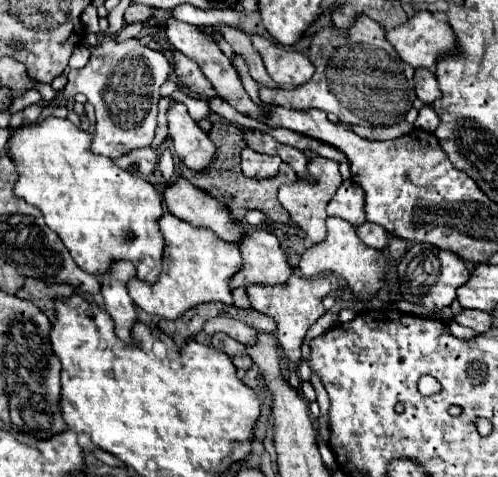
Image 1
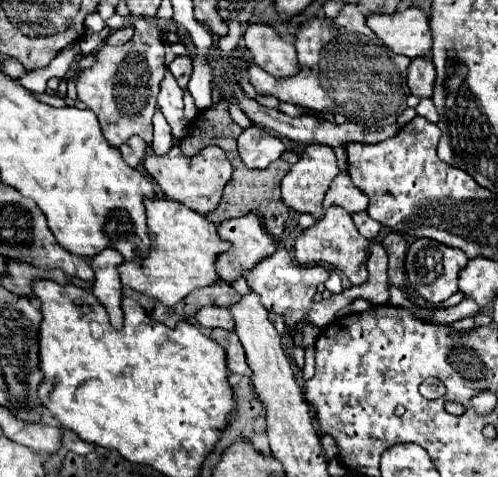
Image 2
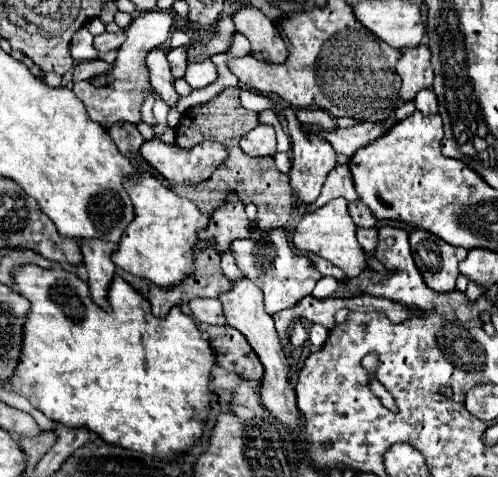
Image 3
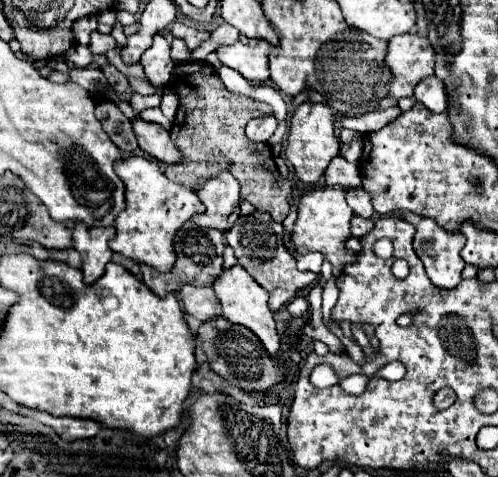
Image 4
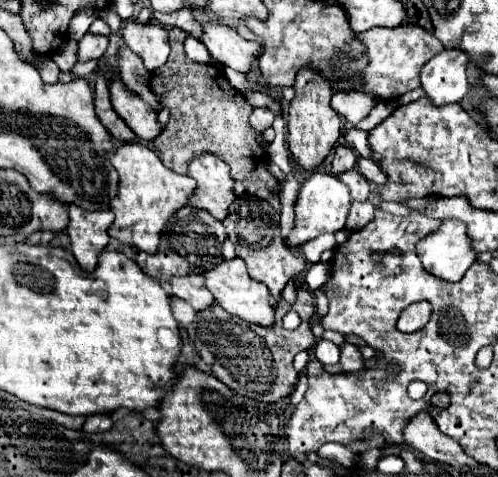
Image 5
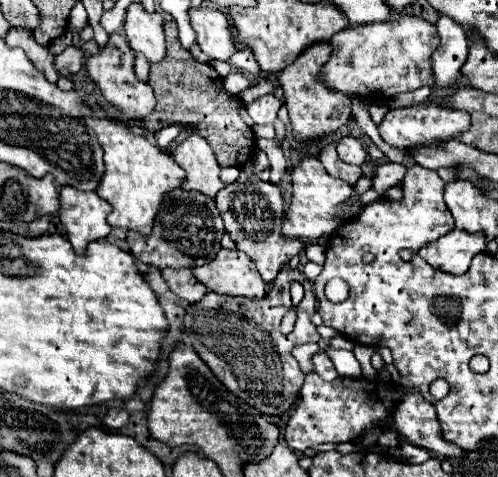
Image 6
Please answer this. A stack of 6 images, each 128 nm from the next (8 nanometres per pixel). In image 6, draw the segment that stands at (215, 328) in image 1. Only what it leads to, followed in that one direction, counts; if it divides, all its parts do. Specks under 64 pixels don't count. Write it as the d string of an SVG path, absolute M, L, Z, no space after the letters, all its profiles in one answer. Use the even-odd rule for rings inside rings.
M166 268L166 270L162 272L162 276L164 276L168 288L170 288L178 298L188 300L190 304L200 302L200 300L204 298L204 294L208 292L208 290L204 288L204 284L200 284L200 282L194 278L192 270L188 270L188 268L180 268L180 270Z

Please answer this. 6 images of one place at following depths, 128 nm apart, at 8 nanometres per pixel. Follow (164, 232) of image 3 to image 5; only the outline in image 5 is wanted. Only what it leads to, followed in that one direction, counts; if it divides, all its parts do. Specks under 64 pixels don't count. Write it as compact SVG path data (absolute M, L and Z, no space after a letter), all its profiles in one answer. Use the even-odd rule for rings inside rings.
M124 142L108 154L110 164L120 176L120 188L116 200L112 200L112 212L116 214L114 224L108 230L110 238L116 238L120 244L128 244L146 254L156 254L160 244L160 234L164 232L168 220L184 206L196 190L196 182L190 176L176 174L164 168L162 160L144 144Z

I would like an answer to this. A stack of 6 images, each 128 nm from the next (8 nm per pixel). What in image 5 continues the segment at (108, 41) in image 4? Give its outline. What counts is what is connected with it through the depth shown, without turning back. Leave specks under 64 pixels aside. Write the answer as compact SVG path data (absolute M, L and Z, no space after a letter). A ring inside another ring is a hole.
M88 32L78 42L78 60L90 60L90 58L102 58L108 48L108 36L98 36Z

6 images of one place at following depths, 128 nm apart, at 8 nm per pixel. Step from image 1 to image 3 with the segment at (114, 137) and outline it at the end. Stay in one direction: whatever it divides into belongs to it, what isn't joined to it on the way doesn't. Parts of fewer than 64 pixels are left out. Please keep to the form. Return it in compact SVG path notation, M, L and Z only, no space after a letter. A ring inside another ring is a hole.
M152 10L152 12L140 14L128 26L128 38L120 46L112 68L106 74L100 74L90 80L74 84L74 88L72 88L74 94L82 100L82 104L86 106L86 110L94 122L104 126L106 130L118 122L128 122L134 126L142 122L140 106L152 94L146 56L150 50L160 48L166 42L166 38L170 36L170 26L172 26L172 16L168 12Z

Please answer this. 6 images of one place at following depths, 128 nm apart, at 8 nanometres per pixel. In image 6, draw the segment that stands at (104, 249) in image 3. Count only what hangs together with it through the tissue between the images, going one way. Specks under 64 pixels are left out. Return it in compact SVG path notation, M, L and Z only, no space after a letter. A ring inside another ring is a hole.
M60 188L60 222L66 228L68 240L74 246L76 254L84 254L86 246L94 240L102 240L110 234L110 224L106 222L106 216L112 212L110 204L102 200L96 192L76 192L76 188Z

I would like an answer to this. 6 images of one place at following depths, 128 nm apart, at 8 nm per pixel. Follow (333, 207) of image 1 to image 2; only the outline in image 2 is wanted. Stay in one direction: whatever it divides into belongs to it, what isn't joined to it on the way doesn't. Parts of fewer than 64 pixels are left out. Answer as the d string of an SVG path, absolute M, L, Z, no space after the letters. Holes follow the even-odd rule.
M340 172L324 198L324 208L330 206L340 206L350 214L364 212L368 208L368 196L364 196L364 192L352 184L346 172Z

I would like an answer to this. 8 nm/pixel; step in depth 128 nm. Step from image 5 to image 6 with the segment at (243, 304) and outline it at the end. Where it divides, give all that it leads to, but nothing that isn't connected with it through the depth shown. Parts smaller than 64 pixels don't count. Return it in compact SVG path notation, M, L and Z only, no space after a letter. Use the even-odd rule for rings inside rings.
M220 250L216 260L194 268L194 276L216 294L264 298L266 284L260 280L256 266L240 250Z

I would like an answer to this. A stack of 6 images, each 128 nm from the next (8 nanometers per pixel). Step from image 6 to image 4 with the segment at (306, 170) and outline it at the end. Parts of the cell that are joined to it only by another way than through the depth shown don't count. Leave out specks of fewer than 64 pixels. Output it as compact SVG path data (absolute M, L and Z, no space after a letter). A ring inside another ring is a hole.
M328 186L312 188L308 194L304 194L300 198L298 220L294 224L294 234L292 234L292 242L300 254L320 252L328 258L328 262L336 270L342 270L344 266L356 262L356 254L346 248L346 240L352 236L350 220L352 220L354 212L348 208L344 196L346 196L346 192L342 188L328 188Z

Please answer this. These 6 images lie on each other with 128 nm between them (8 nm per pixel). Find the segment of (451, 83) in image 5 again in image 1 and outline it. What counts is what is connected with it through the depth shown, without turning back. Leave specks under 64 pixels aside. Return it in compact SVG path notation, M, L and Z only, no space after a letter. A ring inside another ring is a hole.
M424 106L424 108L420 110L416 122L414 122L416 128L426 130L426 132L434 132L434 130L438 128L438 124L440 124L440 118L438 118L438 114L434 112L432 106Z

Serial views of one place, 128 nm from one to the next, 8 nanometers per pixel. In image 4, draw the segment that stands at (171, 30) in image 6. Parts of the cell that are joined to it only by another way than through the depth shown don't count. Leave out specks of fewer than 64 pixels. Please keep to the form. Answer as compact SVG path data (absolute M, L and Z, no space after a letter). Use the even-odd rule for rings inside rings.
M206 62L192 64L192 70L182 68L180 72L180 78L176 82L170 82L170 88L176 90L180 98L170 136L172 142L180 148L184 160L176 166L164 166L164 174L172 182L198 192L206 180L226 170L242 184L242 200L254 204L258 212L268 212L272 220L282 222L290 212L288 196L292 192L292 182L278 174L270 146L250 142L244 134L244 128L252 118L270 116L274 114L274 110L264 102L228 92L222 80L216 76L214 68Z

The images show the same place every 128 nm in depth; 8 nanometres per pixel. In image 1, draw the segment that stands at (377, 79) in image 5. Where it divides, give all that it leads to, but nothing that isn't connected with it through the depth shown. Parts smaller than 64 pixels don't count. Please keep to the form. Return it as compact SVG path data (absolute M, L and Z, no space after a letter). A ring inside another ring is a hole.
M424 68L416 70L414 82L416 82L416 88L414 88L416 90L416 96L422 102L432 104L434 100L438 100L442 96L442 92L438 88L438 80L436 80L436 76L434 76L432 70L424 70Z

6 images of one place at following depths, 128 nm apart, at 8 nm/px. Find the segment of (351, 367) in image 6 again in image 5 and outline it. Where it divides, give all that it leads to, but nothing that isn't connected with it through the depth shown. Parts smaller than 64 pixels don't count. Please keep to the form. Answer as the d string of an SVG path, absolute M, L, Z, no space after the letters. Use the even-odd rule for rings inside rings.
M324 338L318 340L314 352L316 352L316 358L318 358L324 366L332 366L332 364L336 364L336 362L340 360L340 348L338 348L334 342L324 340Z

